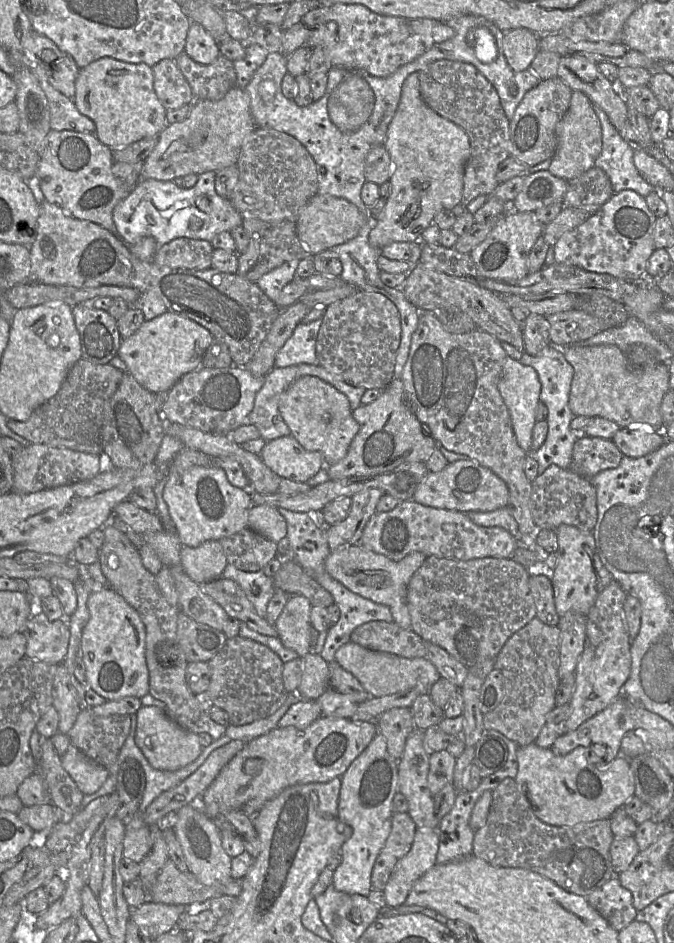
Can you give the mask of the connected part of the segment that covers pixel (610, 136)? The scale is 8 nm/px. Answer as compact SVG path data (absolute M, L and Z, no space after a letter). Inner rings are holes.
M593 104L593 109L602 128L602 150L594 166L605 171L615 193L634 190L644 198L656 188L650 185L639 173L634 164L634 153L613 126L603 109Z

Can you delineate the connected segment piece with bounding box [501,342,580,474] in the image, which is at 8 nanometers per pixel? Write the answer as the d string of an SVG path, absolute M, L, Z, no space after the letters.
M501 342L502 347L508 356L515 360L519 360L524 365L533 367L539 377L541 383L540 400L548 409L547 423L548 433L545 442L536 451L530 451L528 455L535 458L538 462L538 472L543 473L550 465L557 465L563 469L570 469L572 463L573 447L579 437L579 433L574 431L570 424L575 417L569 407L569 395L574 375L572 365L565 359L563 348L551 345L544 348L537 355L530 355L527 352L521 352L515 346L507 342Z

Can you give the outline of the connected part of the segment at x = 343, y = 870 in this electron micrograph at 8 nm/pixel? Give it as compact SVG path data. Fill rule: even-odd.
M378 733L366 749L350 764L340 777L341 788L338 801L339 819L349 825L353 833L341 848L341 863L333 872L332 886L349 895L359 894L367 897L371 889L371 874L376 858L391 832L392 801L398 792L398 761L387 752L387 741Z

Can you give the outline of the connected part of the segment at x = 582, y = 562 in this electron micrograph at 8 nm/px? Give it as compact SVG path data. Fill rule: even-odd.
M561 525L555 529L555 533L558 540L558 561L550 578L556 611L560 617L569 611L588 616L598 595L612 583L612 575L600 560L592 532L582 531L571 525Z

